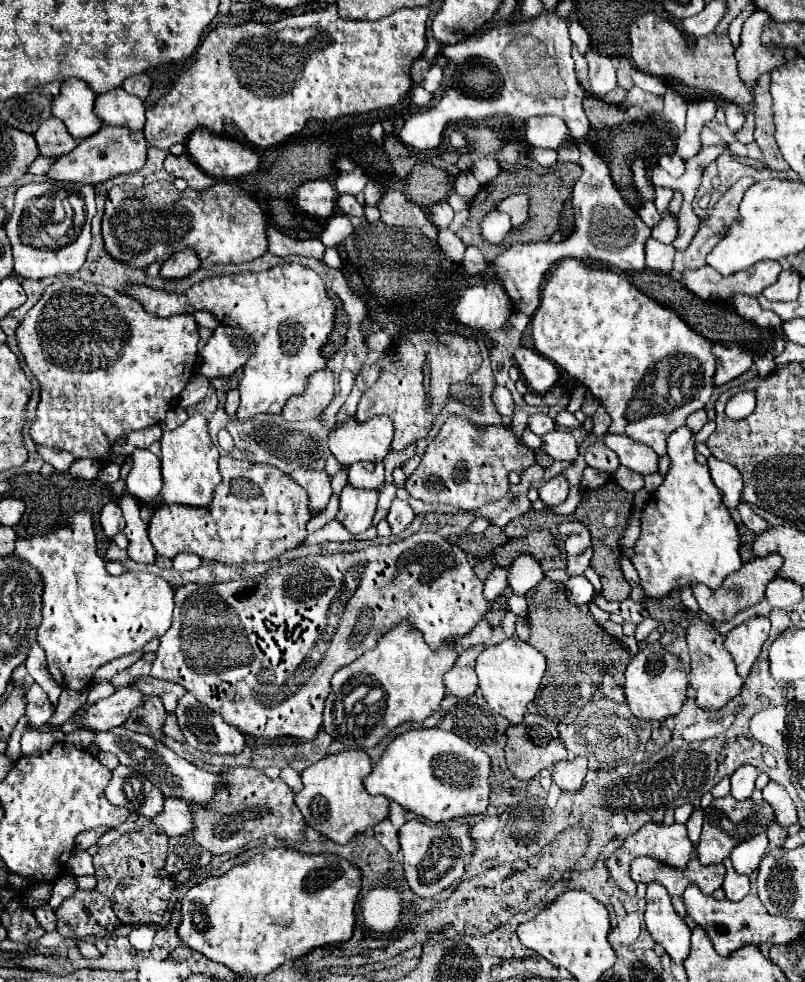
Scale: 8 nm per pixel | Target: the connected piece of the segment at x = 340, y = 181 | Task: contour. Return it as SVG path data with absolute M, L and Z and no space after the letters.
M356 168L354 172L340 172L336 178L336 192L338 194L358 194L364 188L364 178L366 174Z

